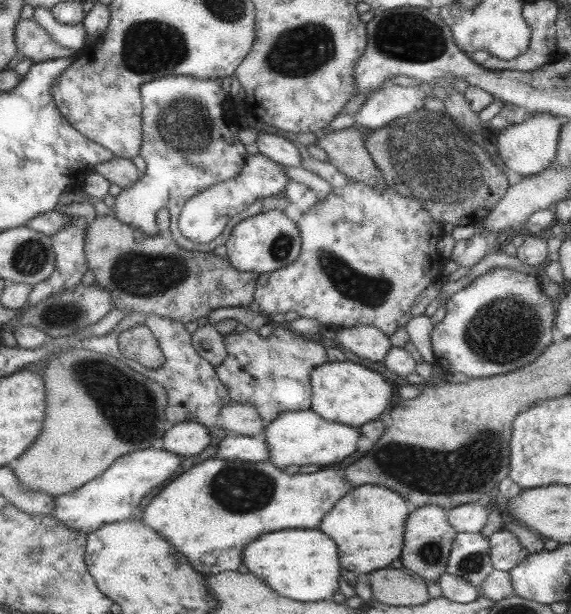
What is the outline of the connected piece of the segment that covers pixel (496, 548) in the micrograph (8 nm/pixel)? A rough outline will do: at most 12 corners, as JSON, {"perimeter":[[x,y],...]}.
{"perimeter":[[502,527],[487,537],[493,569],[508,571],[529,553]]}

